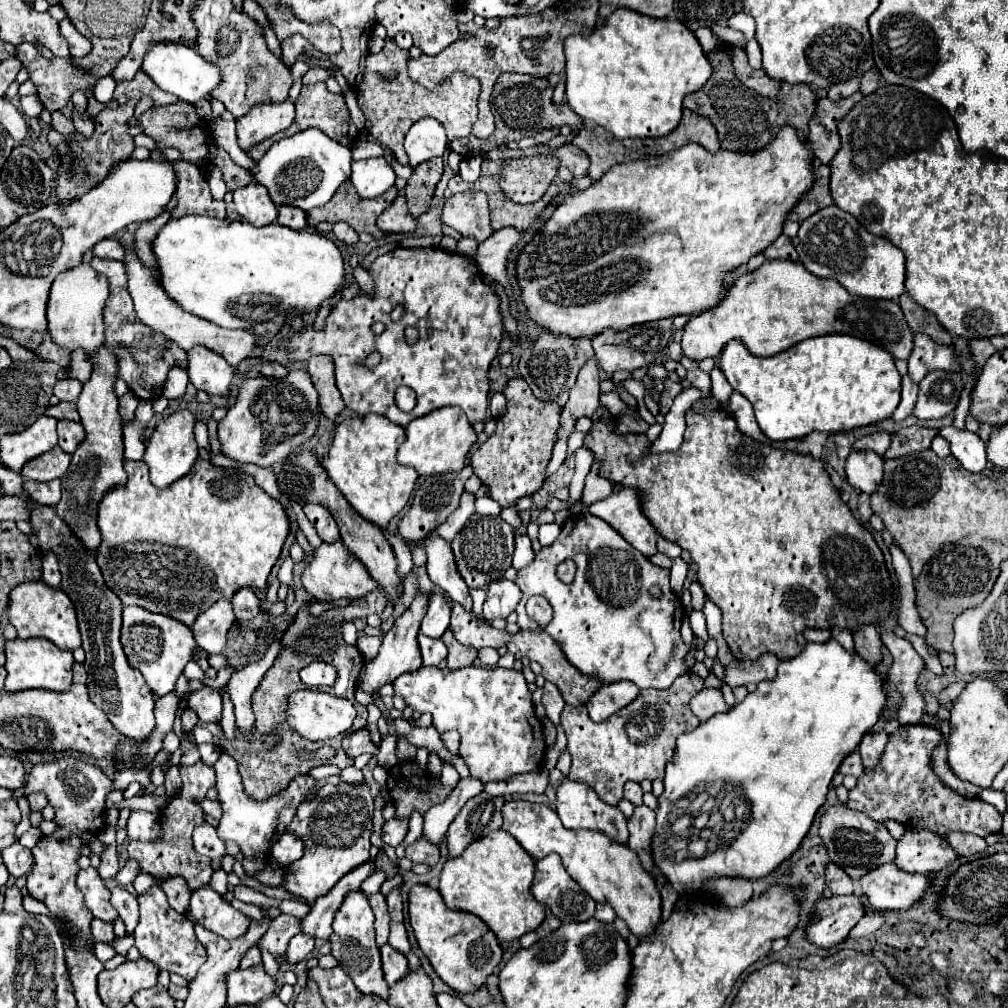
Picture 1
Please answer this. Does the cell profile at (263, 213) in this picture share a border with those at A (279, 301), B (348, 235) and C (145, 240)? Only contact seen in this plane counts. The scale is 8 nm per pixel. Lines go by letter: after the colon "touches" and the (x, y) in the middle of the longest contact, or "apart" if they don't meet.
A: touches (254, 225)
B: apart
C: apart

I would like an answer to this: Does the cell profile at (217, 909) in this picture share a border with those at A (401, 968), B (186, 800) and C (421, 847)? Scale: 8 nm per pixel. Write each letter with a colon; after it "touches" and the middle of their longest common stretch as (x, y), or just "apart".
A: apart
B: touches (200, 887)
C: apart

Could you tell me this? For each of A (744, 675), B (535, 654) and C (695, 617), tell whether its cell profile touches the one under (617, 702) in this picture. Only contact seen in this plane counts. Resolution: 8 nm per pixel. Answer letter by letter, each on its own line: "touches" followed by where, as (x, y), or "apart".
A: apart
B: touches (593, 694)
C: apart

